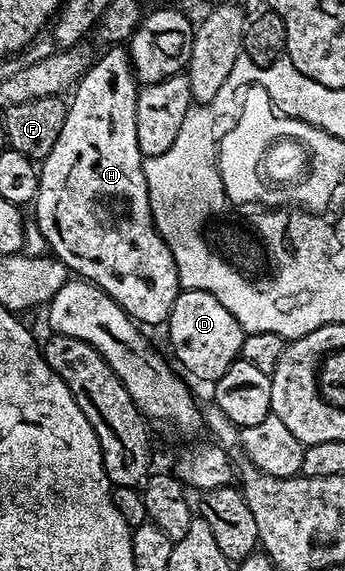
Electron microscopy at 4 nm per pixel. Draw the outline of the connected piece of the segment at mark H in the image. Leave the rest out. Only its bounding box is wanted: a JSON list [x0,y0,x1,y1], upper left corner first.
[31,46,182,325]

